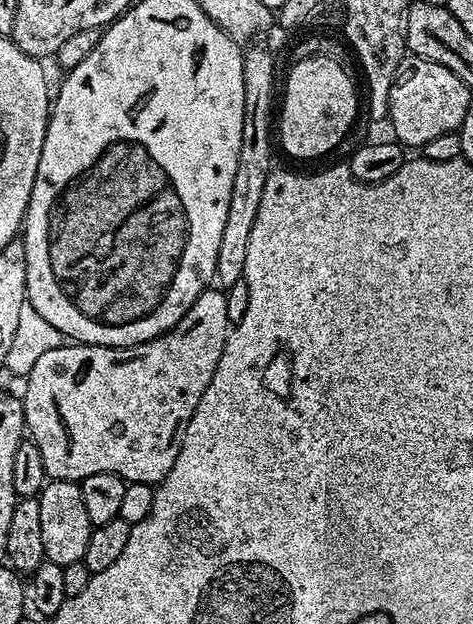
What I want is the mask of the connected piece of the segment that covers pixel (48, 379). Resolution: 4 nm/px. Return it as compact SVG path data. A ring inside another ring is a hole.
M204 289L203 293L197 296L197 300L189 308L189 312L185 312L185 316L181 316L179 323L172 330L161 335L160 338L154 338L136 346L64 344L53 348L53 352L45 352L45 356L41 356L41 360L37 360L37 364L33 364L33 372L25 375L27 387L24 388L23 394L21 393L23 420L30 441L35 442L39 450L71 450L71 458L79 458L79 462L81 462L81 454L83 454L83 478L79 474L67 474L67 466L45 466L48 479L57 482L80 483L84 478L89 477L89 468L91 468L91 471L95 474L97 472L119 474L127 482L158 484L163 481L163 478L169 472L169 468L173 468L173 460L177 460L177 452L181 448L181 440L185 436L185 428L189 424L197 404L201 404L201 396L205 396L205 388L209 388L209 380L213 380L213 372L217 372L217 360L221 360L221 352L225 348L229 333L229 323L227 321L227 313L225 312L226 299L227 295L222 289Z

